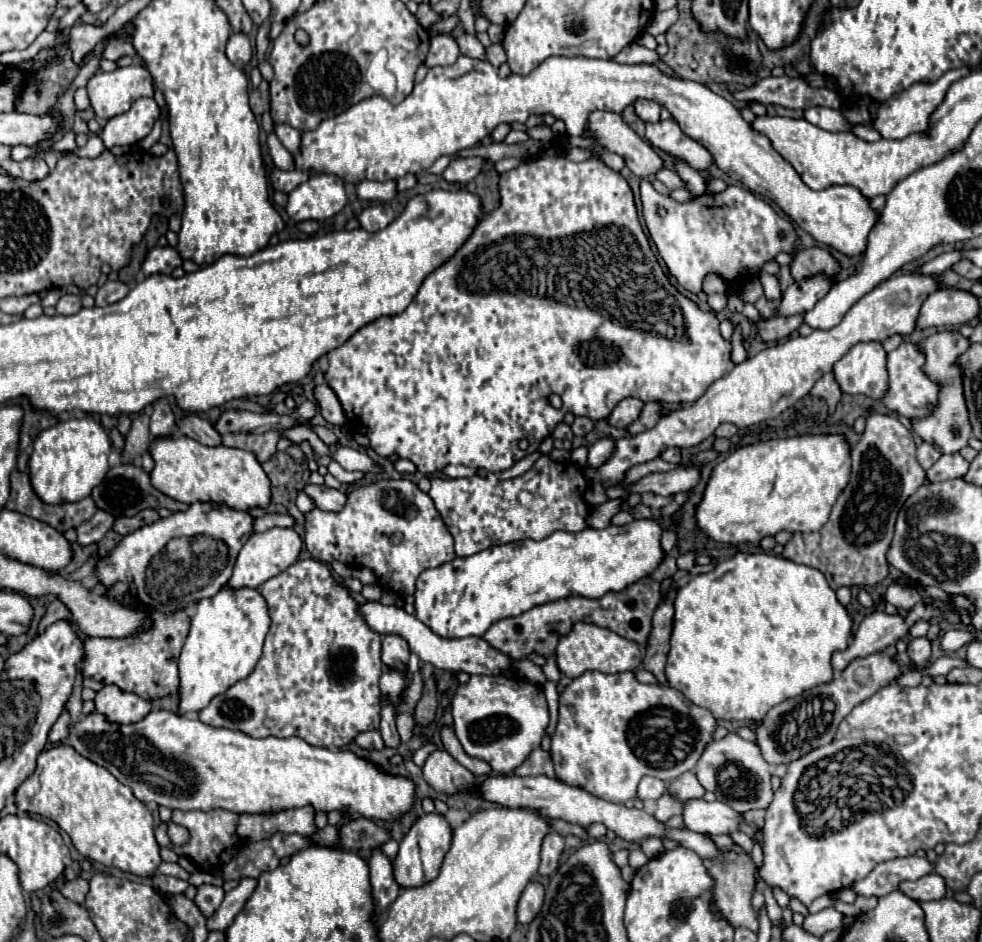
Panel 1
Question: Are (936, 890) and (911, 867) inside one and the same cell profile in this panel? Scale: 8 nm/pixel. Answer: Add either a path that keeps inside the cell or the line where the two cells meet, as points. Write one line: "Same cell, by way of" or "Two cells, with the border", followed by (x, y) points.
Two cells, with the border (899, 889), (899, 885), (902, 882), (918, 880), (918, 878), (922, 878), (922, 876), (927, 876), (928, 874), (935, 873)

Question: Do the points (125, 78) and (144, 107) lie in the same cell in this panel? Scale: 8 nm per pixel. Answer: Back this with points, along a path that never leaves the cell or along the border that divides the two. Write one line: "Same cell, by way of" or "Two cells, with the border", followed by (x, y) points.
Two cells, with the border (102, 122), (108, 121), (110, 118), (113, 118), (118, 114), (123, 114), (124, 112), (127, 112), (131, 108), (131, 105), (138, 98), (154, 97)

